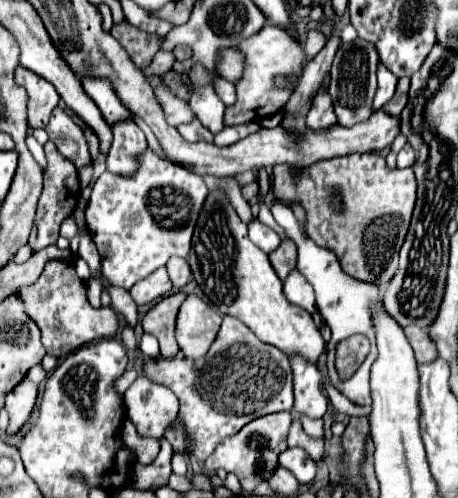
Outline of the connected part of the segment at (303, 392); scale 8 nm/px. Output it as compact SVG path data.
M291 354L291 368L293 368L293 392L295 392L295 406L293 416L307 414L309 418L321 418L327 410L327 394L321 390L321 374L311 364L305 362L299 354Z

